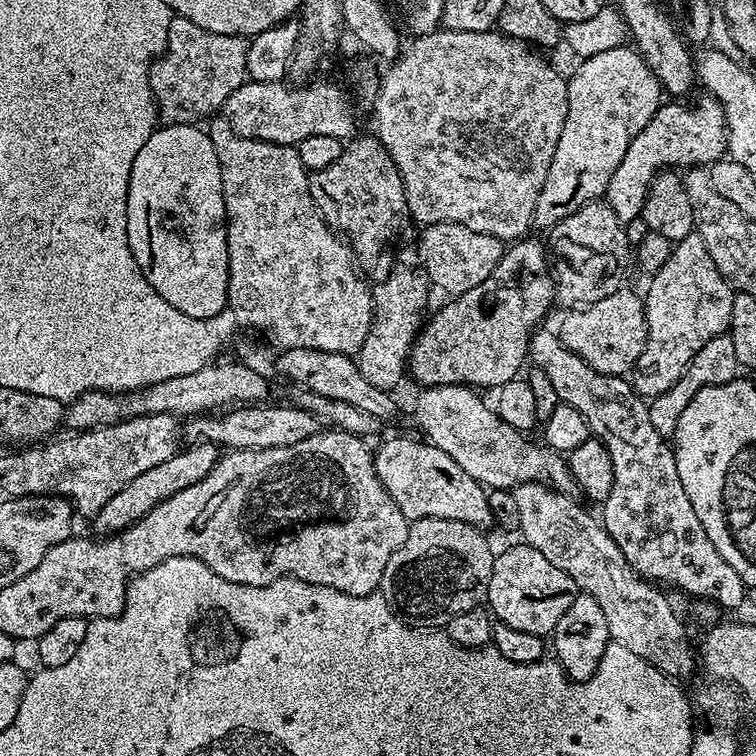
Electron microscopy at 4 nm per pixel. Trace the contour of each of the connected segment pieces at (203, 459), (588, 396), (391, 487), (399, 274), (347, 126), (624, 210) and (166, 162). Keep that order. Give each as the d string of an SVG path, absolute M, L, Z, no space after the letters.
M212 443L192 444L188 449L179 449L176 454L162 462L161 465L154 466L151 470L146 470L143 474L138 474L128 486L124 486L102 506L102 510L96 512L92 523L100 532L99 535L115 535L123 532L136 521L154 509L156 505L165 501L166 498L173 497L181 490L186 490L194 483L200 482L210 474L210 470L217 463L220 457L219 447Z
M541 326L533 332L528 342L528 360L532 368L542 370L542 374L550 378L554 394L558 394L561 404L574 406L574 410L578 410L578 414L582 414L587 422L589 433L606 446L614 472L614 484L610 486L608 497L602 501L602 523L628 565L653 585L665 589L677 588L688 596L700 596L696 598L724 610L738 607L746 595L742 578L738 578L734 566L730 566L730 562L726 562L722 554L714 550L714 542L706 538L706 530L702 530L702 522L698 522L698 514L694 514L694 506L690 506L690 498L686 498L686 490L682 490L682 478L678 478L673 445L660 436L658 430L654 430L645 397L638 396L624 376L602 374L582 362L582 358L564 345L559 335L553 329L551 332L548 326Z
M396 436L379 449L375 449L372 462L384 489L394 498L398 510L409 522L422 518L450 518L477 526L492 524L488 505L488 492L477 480L470 478L450 454L438 450L430 443L407 440Z
M396 264L381 284L371 285L372 324L360 344L360 351L354 356L362 378L366 378L370 386L381 388L383 392L396 390L400 379L406 376L406 363L412 351L412 344L426 316L424 307L428 304L430 281L423 267L413 264Z
M318 79L290 88L284 82L245 82L224 103L222 112L229 128L242 138L293 146L300 144L302 138L310 138L310 134L326 134L342 142L353 139L358 132L356 116L348 109L343 90L332 80Z
M704 94L701 97L693 108L684 104L688 102L661 103L654 118L650 118L650 122L646 122L646 126L642 126L642 130L638 130L638 134L634 134L634 142L630 142L630 146L626 146L626 155L623 156L622 162L618 162L618 170L614 170L614 174L610 174L610 186L606 186L602 197L603 203L608 206L608 211L619 218L621 225L629 224L631 220L641 219L652 180L656 177L657 172L665 166L676 166L672 164L711 166L714 161L725 155L728 147L728 127L726 118L722 114L722 106L713 96Z
M164 124L157 127L155 132L146 138L146 146L138 150L138 158L134 158L134 166L130 170L128 183L128 197L126 198L126 234L128 235L128 248L134 254L134 262L142 270L146 282L160 296L161 301L171 311L181 312L190 318L199 320L212 320L214 314L224 312L228 307L228 219L226 206L222 194L222 170L218 166L218 153L214 151L214 142L210 142L207 131L196 124Z

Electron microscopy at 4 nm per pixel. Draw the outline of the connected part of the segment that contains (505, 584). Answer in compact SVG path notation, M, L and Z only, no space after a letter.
M517 542L513 548L495 553L486 604L499 623L514 626L514 630L526 630L526 634L547 637L554 626L558 626L558 618L566 614L576 595L578 589L574 578L570 578L570 574L565 574L563 570L558 570L558 566L552 565L529 544Z

